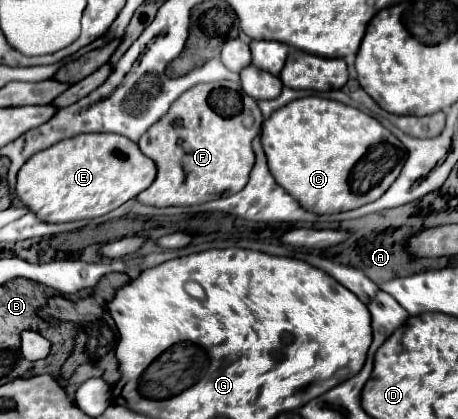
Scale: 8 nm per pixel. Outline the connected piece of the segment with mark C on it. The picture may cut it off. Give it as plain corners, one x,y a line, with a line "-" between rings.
319,96
293,100
275,110
263,122
261,146
277,184
287,190
287,194
297,198
305,210
311,208
315,214
345,212
377,200
399,176
407,154
405,146
369,114
335,100
323,100

